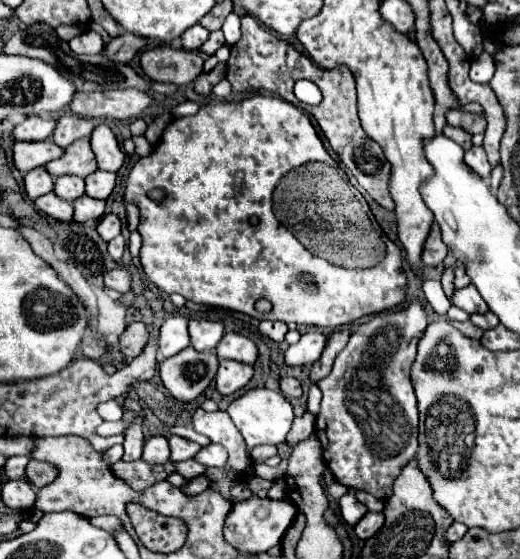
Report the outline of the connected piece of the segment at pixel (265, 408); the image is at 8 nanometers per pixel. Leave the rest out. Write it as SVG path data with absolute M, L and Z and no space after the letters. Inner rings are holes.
M252 388L246 394L232 400L228 406L228 414L234 422L234 426L240 430L240 434L246 440L246 446L252 450L258 444L282 444L286 440L288 430L292 428L294 420L294 406L284 394L268 388Z

